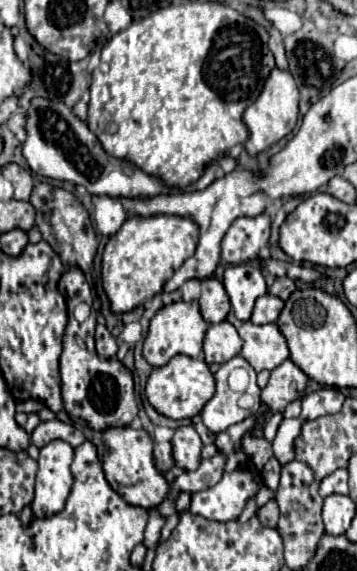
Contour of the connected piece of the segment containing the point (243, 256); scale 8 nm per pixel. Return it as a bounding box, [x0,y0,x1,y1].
[222,212,270,264]

